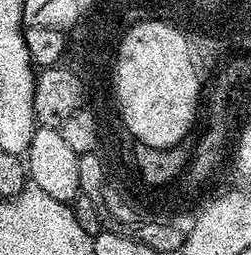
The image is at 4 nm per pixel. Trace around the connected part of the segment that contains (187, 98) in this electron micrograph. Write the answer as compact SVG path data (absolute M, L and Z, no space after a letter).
M137 25L127 32L122 49L122 58L117 66L117 96L123 105L120 122L134 137L136 142L151 148L172 148L184 134L190 134L191 109L201 105L195 95L195 74L189 73L187 48L181 43L178 34L171 33L165 25Z

